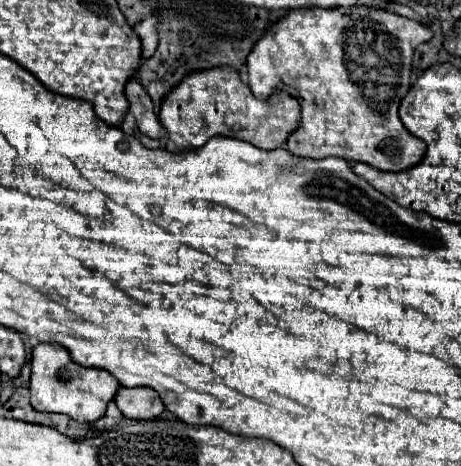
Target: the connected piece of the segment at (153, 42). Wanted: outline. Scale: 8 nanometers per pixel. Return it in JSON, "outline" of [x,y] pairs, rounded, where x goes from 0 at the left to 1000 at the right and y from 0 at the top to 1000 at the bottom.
{"outline":[[[315,41],[315,49],[302,49],[293,58],[293,71],[306,79],[306,101],[310,101],[306,122],[310,127],[323,127],[341,105],[341,58],[336,58],[336,49],[341,49],[341,41]]]}

